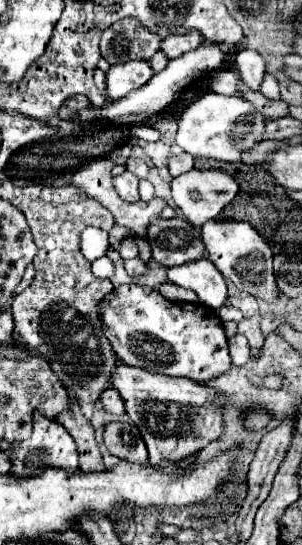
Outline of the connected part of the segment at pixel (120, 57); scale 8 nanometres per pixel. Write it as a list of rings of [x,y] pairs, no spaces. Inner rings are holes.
[[[125,18],[109,26],[101,36],[101,56],[109,64],[149,60],[159,50],[161,38],[145,30],[137,20]]]

